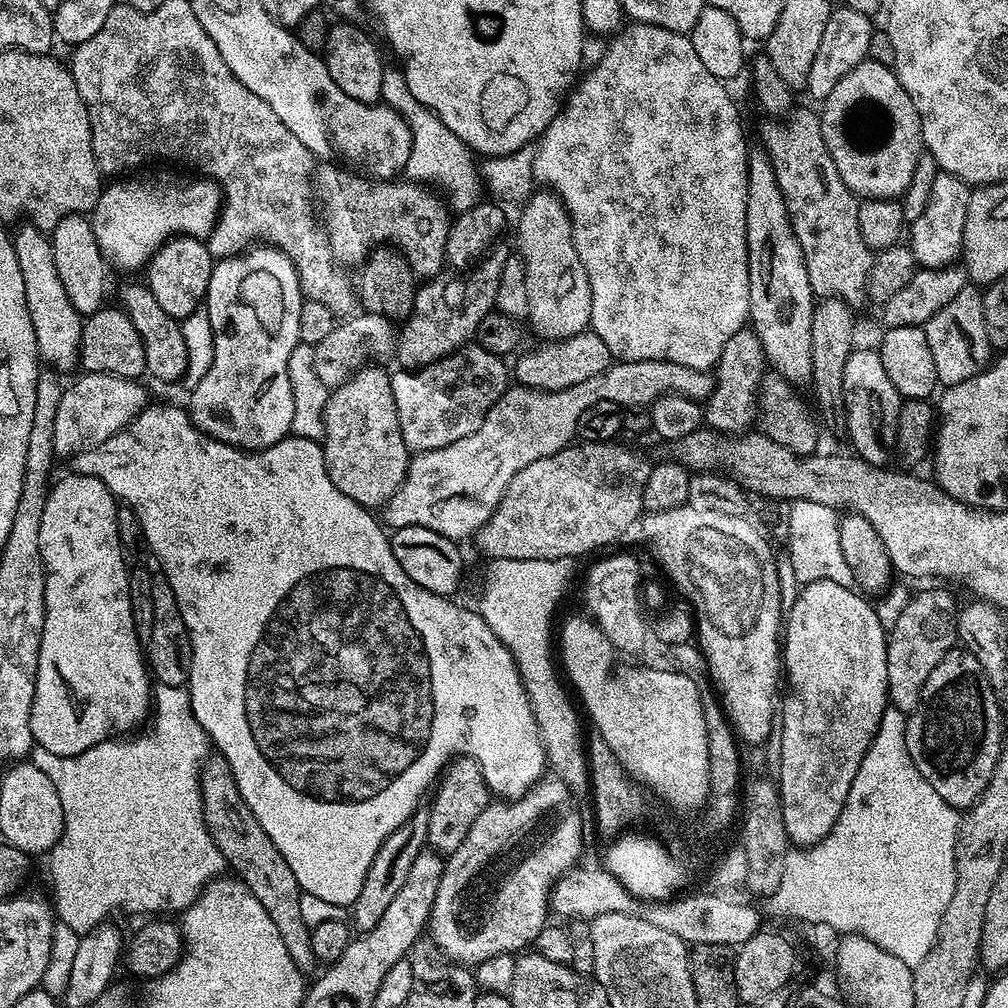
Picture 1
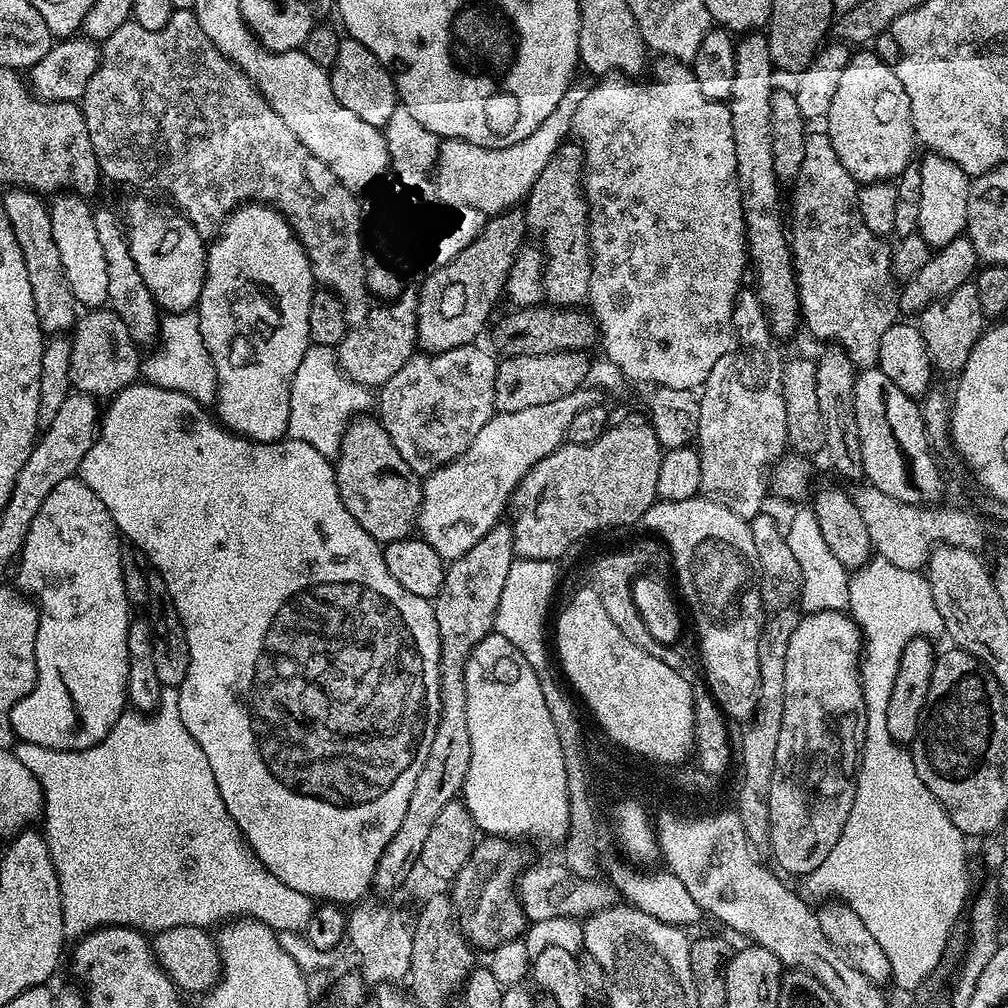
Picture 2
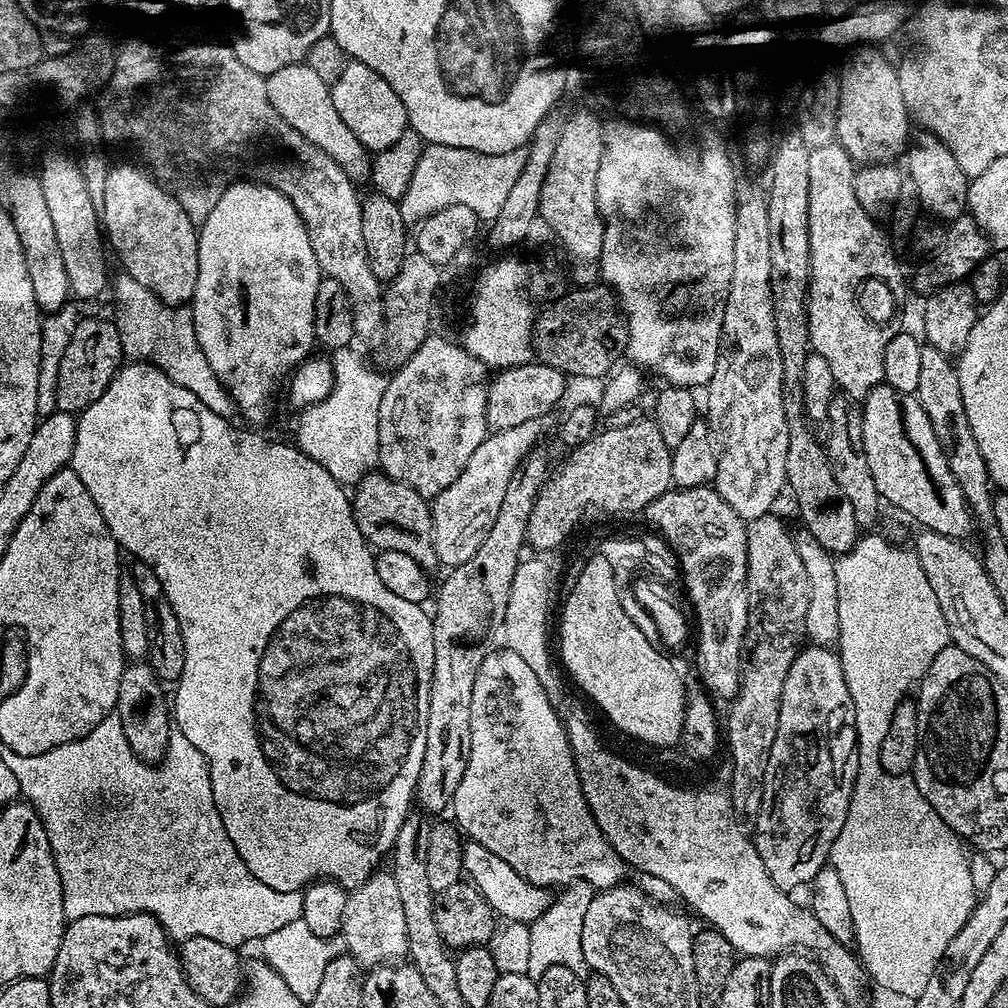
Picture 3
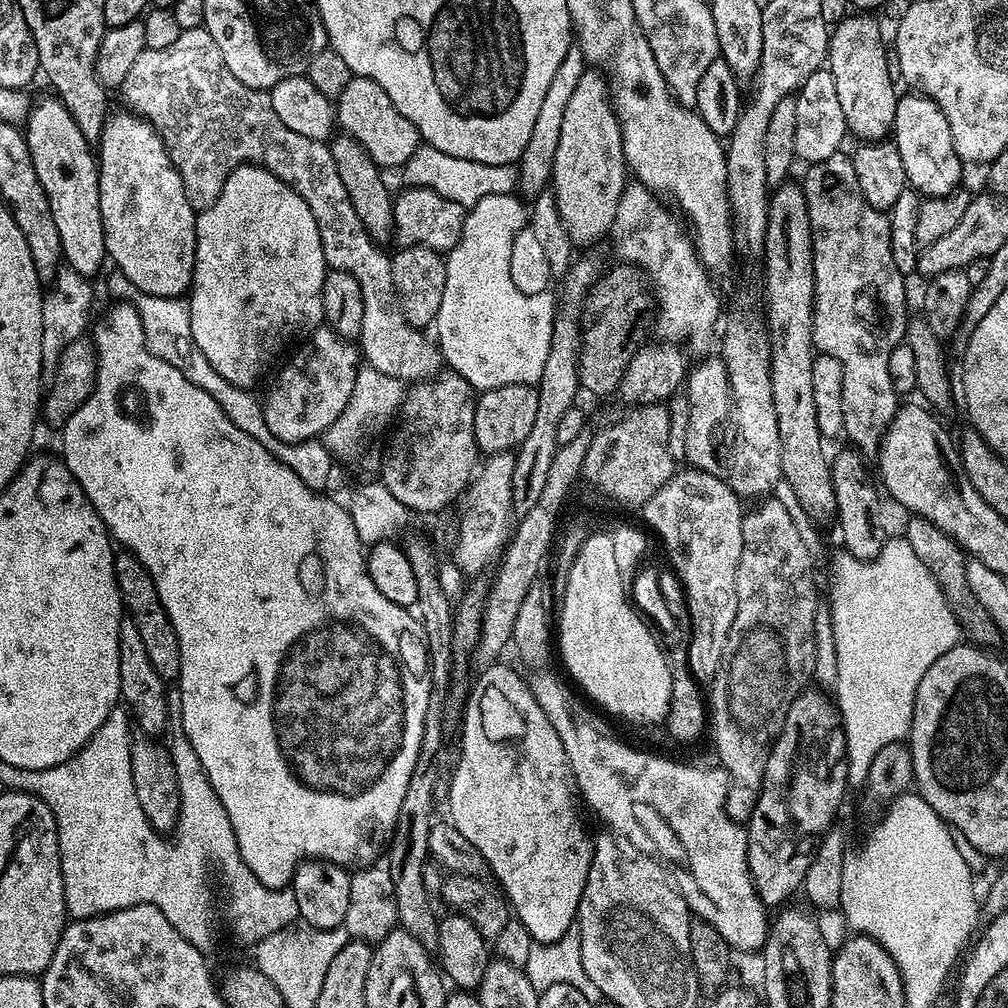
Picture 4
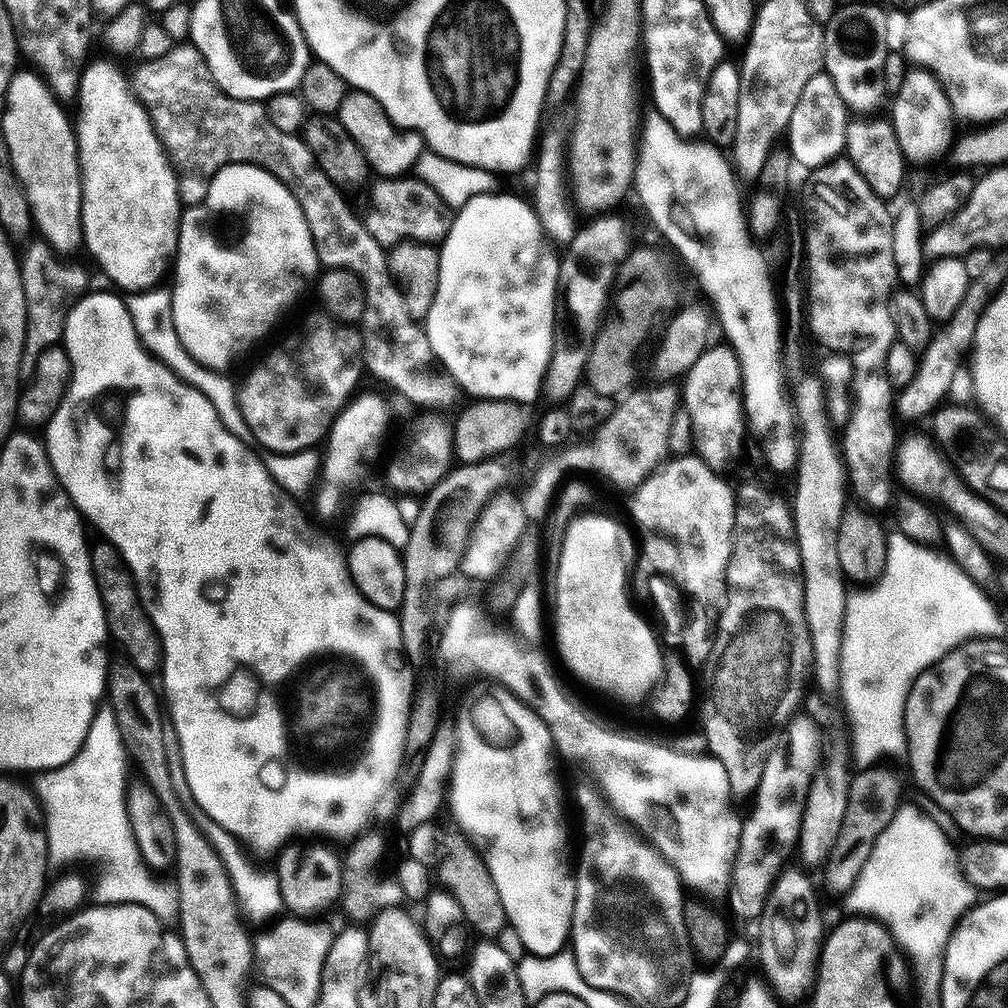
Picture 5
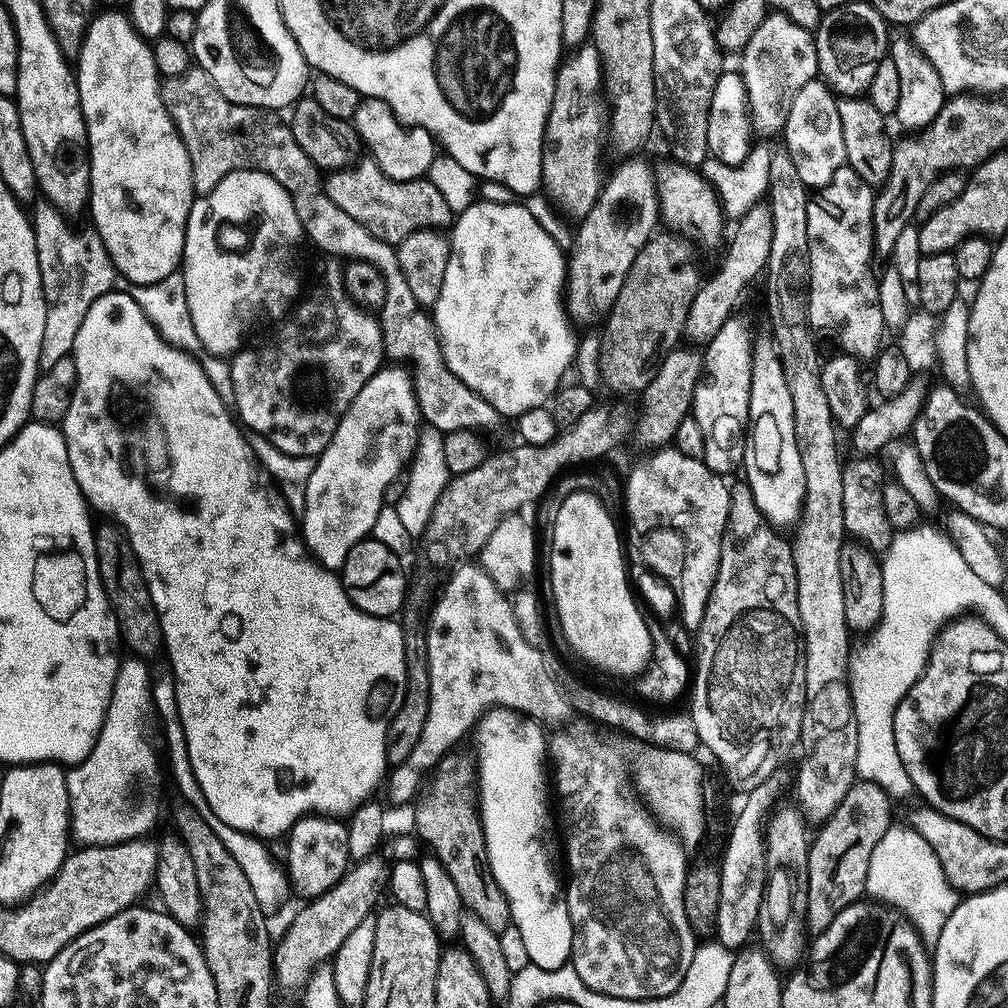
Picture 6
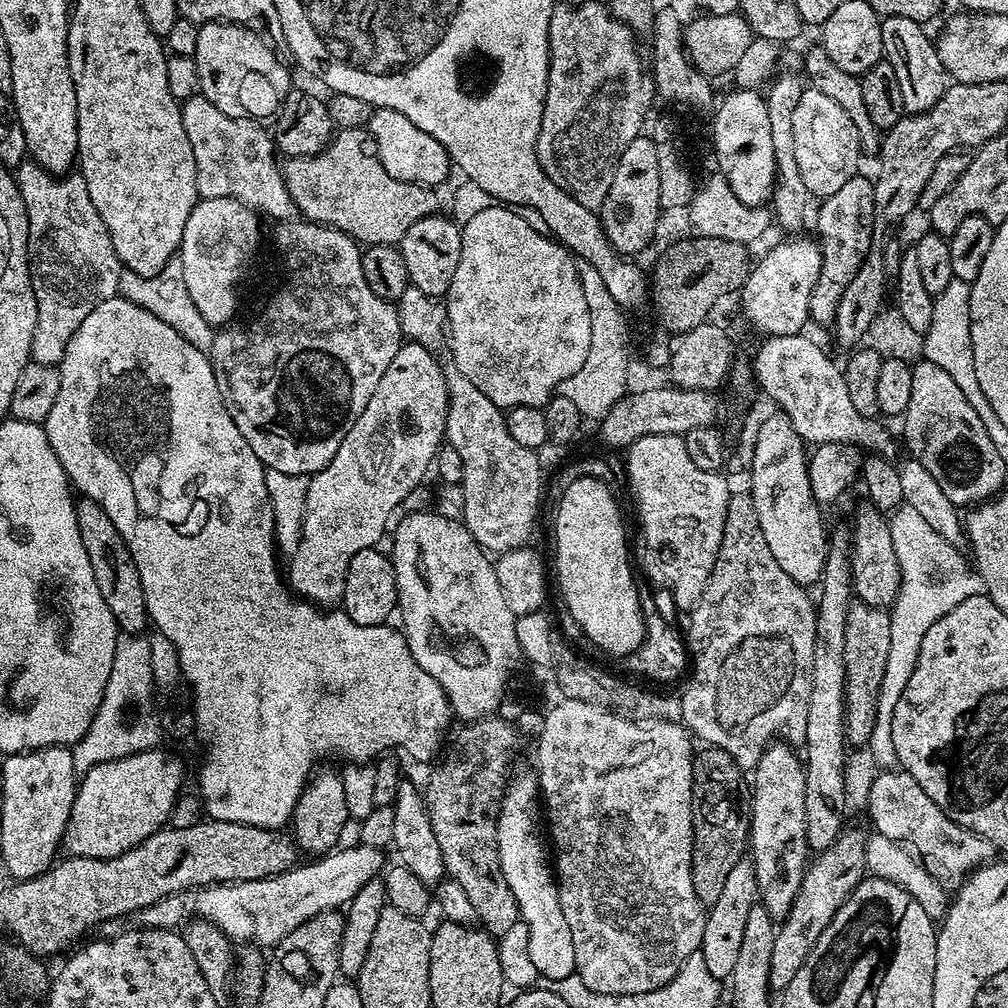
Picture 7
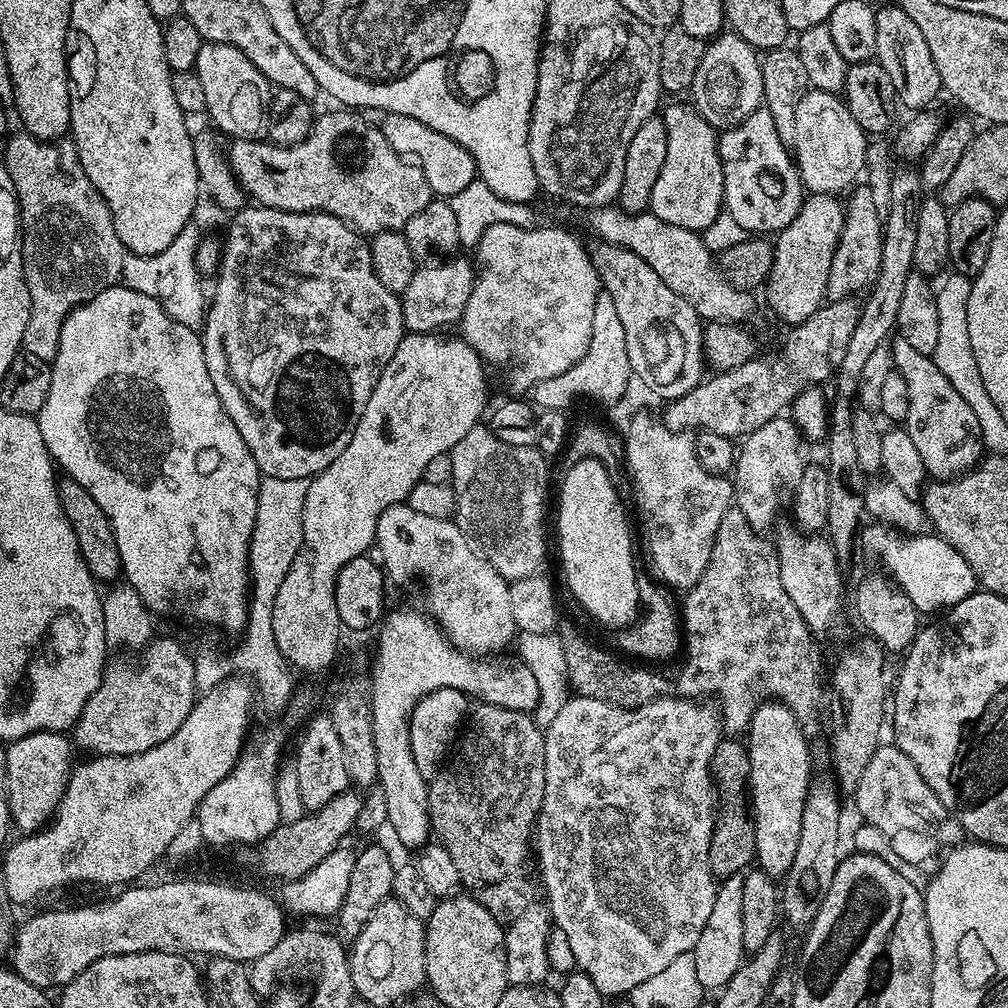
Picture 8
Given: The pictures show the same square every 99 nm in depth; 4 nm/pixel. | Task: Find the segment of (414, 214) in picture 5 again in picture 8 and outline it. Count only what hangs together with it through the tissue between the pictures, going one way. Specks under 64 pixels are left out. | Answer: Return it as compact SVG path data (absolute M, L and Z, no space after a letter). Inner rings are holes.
M336 110L340 112L328 112L325 116L317 115L312 122L310 134L302 142L292 144L287 148L281 144L273 144L265 142L263 139L254 140L233 139L229 148L226 148L226 155L229 164L232 166L232 173L236 179L240 181L240 187L244 189L249 197L252 196L257 205L265 208L277 208L278 210L286 210L287 212L325 212L334 218L338 218L342 222L346 222L349 228L363 234L365 237L371 238L380 232L398 232L405 226L406 222L410 222L410 218L414 218L414 214L418 214L418 210L426 210L428 203L434 198L434 193L430 190L430 182L426 182L426 174L413 161L399 156L390 146L390 142L386 142L386 138L380 130L371 128L363 121L360 114L352 110Z

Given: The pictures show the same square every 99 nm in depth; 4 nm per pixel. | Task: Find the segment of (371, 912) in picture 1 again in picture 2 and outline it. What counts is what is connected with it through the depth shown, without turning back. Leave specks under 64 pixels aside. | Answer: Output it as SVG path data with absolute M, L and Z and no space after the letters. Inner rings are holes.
M501 522L481 540L474 542L466 554L445 567L442 590L434 601L436 621L440 627L440 724L436 727L434 742L430 742L430 754L426 754L426 766L422 766L422 774L418 774L414 790L410 790L410 802L406 802L402 826L394 830L394 838L390 838L386 850L382 850L382 858L378 858L372 879L377 897L388 898L391 892L403 886L404 879L412 872L412 863L414 866L420 859L438 814L461 795L471 762L464 664L479 640L495 629L498 604L502 602L502 590L506 587L513 559L512 526Z

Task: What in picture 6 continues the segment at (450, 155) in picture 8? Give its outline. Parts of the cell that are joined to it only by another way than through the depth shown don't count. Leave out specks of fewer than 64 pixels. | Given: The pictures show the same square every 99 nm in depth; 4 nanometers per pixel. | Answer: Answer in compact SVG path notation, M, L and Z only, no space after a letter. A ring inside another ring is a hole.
M373 96L361 99L351 123L360 135L360 143L366 149L367 155L387 176L395 180L418 180L427 177L431 163L438 155L435 139L412 140L413 133L392 113L392 108L386 106L386 102Z

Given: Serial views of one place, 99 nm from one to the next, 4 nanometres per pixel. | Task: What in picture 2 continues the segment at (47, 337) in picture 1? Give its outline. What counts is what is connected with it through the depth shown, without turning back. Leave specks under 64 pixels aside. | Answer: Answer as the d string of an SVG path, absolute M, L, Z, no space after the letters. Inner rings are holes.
M12 188L4 196L2 210L14 230L14 238L18 242L18 250L22 250L22 262L26 262L26 278L30 278L30 294L34 294L34 314L38 314L40 328L45 334L68 334L78 319L78 305L70 286L66 282L66 274L62 270L62 257L58 254L58 246L54 243L54 230L50 226L49 205L44 204L39 195L22 188Z

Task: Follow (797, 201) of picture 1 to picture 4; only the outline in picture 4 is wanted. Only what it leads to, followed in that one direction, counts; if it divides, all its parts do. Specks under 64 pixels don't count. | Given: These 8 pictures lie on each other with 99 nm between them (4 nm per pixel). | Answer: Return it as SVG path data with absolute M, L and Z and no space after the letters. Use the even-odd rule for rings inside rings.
M838 151L822 162L808 164L806 170L808 173L802 179L802 187L810 214L814 254L812 343L817 353L842 362L843 435L848 436L852 443L849 445L861 456L871 458L877 455L880 439L884 437L898 407L898 394L890 382L890 354L902 343L910 318L909 313L904 313L906 278L898 266L894 266L894 254L890 254L888 217L862 198L851 155Z

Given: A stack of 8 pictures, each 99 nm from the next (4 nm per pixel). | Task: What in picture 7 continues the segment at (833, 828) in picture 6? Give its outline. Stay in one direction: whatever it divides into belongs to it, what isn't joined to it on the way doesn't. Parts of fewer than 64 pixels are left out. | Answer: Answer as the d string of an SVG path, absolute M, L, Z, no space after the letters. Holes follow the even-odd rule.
M844 830L828 849L821 851L809 863L798 894L787 915L779 921L776 930L768 978L768 986L773 993L783 993L784 988L790 986L794 974L798 974L798 970L802 970L802 962L806 962L810 950L814 950L814 942L818 942L818 938L822 938L822 930L826 930L826 926L830 926L830 922L834 918L834 914L838 914L842 902L846 902L846 898L850 898L850 894L864 879L867 845L865 833Z

